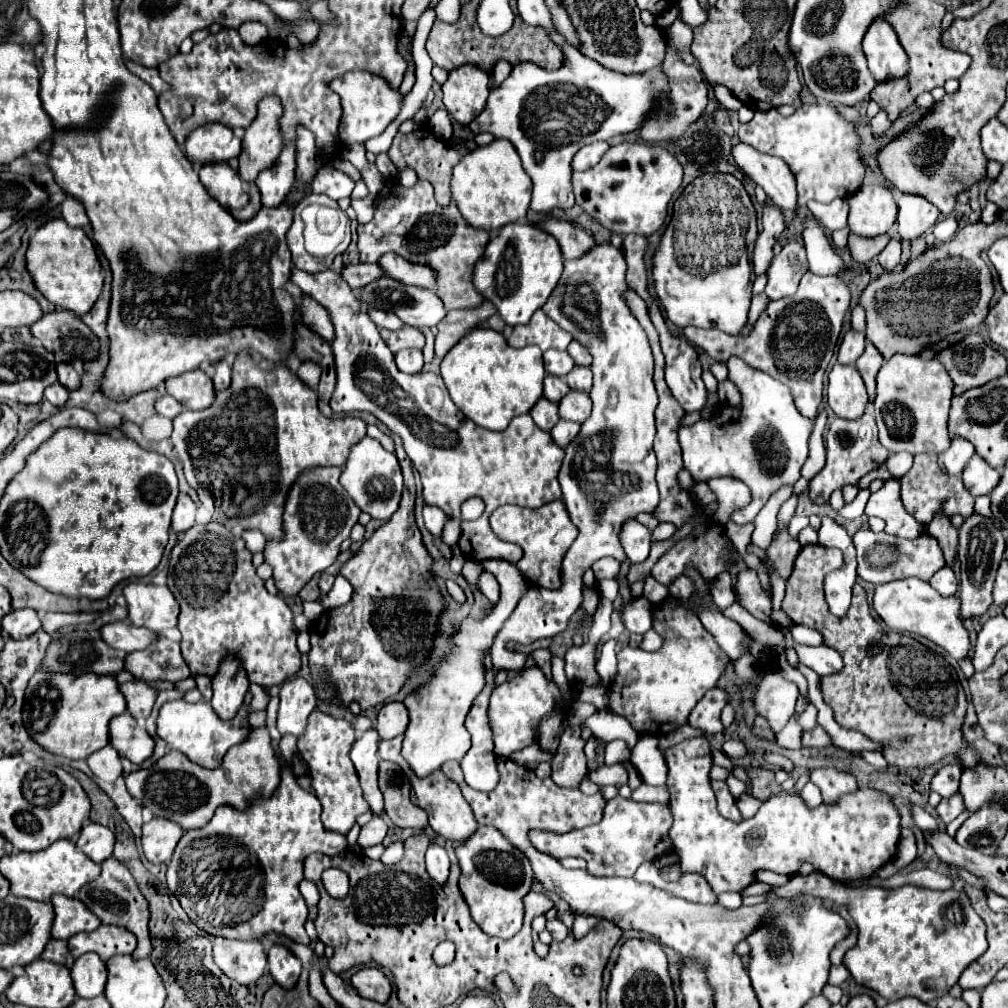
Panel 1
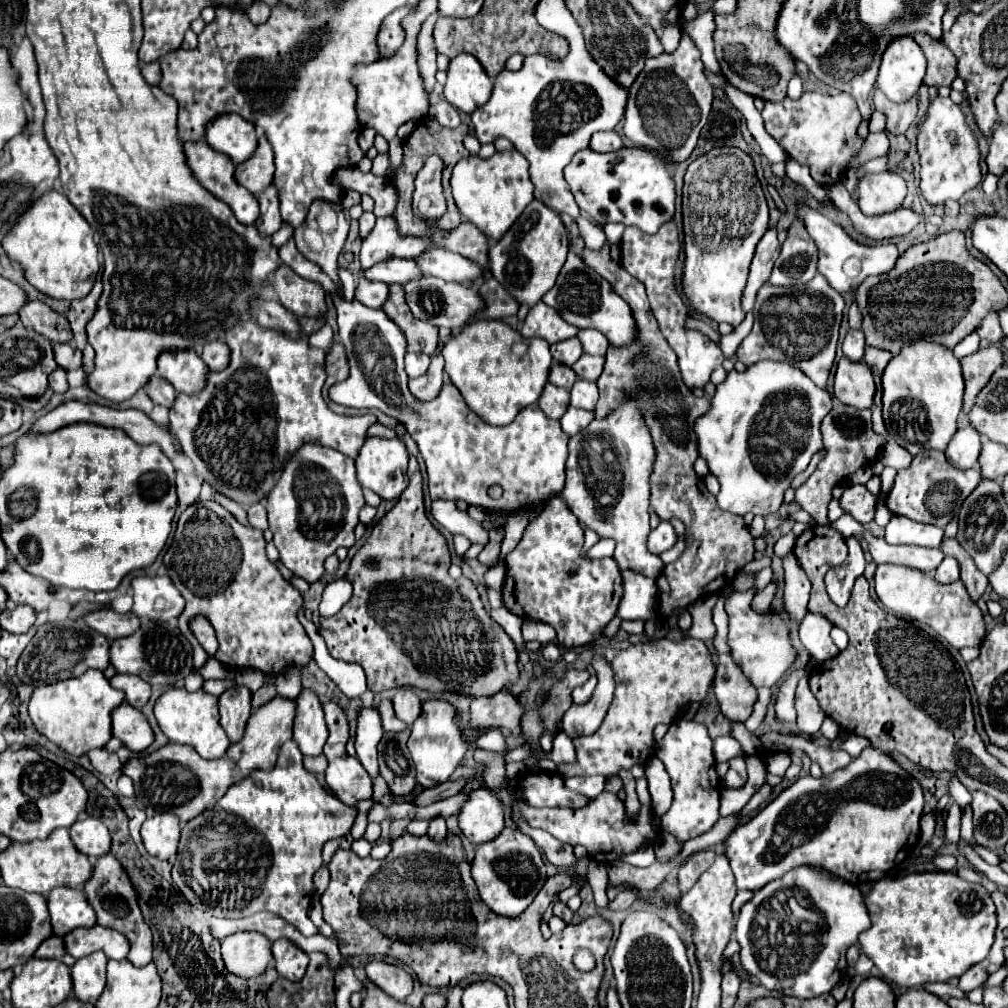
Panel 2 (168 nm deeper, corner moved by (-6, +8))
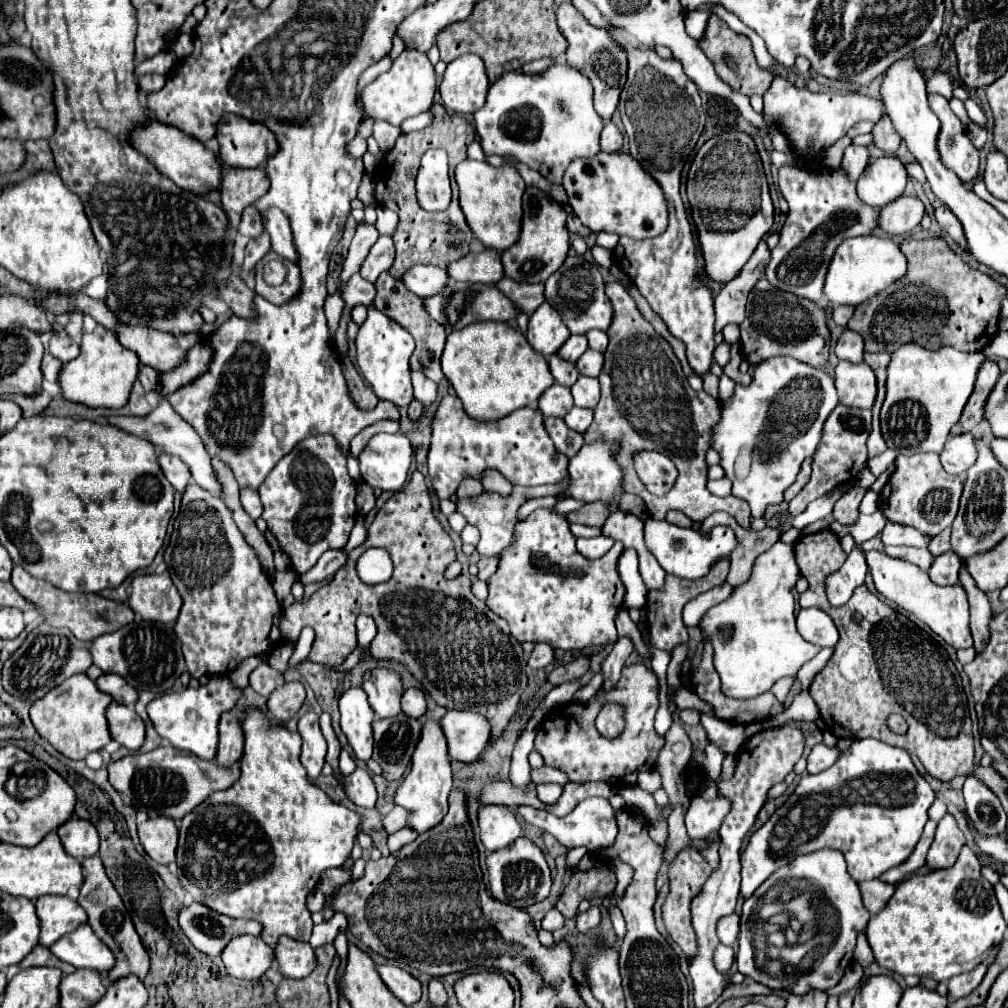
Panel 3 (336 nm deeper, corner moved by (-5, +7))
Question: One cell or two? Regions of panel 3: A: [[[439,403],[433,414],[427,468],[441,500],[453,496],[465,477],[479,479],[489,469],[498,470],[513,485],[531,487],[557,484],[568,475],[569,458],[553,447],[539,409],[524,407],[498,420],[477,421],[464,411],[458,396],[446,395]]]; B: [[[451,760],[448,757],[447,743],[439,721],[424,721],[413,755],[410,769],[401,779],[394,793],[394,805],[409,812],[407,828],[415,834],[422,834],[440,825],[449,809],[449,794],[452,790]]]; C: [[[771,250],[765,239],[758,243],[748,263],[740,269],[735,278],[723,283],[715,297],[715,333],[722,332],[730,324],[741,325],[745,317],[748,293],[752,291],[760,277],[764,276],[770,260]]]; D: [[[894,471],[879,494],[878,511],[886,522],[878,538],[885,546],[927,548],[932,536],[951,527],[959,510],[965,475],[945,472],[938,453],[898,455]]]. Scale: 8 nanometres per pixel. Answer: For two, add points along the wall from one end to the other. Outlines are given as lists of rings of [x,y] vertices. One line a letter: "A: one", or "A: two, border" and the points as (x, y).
A: one
B: one
C: one
D: two, border (888, 521), (911, 526), (930, 537)

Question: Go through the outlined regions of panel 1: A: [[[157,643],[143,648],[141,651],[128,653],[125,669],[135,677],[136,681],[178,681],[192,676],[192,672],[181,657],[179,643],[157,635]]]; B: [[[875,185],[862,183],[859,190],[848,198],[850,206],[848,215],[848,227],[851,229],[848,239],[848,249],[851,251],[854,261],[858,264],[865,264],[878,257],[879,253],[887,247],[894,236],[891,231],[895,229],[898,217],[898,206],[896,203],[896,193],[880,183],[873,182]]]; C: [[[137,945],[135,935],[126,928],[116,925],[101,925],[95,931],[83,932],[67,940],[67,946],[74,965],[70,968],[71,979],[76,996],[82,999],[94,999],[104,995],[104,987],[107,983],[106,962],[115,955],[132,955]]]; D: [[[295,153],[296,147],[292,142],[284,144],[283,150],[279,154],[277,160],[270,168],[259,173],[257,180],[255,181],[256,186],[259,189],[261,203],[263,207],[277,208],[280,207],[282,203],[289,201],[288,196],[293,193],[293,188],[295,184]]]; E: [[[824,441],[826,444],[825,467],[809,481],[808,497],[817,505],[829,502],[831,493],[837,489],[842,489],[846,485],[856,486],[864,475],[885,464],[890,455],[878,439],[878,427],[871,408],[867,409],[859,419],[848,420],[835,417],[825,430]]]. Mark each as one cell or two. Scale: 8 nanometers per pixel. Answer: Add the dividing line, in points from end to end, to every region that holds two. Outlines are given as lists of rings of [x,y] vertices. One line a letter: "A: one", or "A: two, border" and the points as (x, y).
A: one
B: two, border (890, 232), (883, 232), (875, 236), (850, 234)
C: two, border (74, 959), (85, 952), (92, 951), (105, 962)
D: one
E: one

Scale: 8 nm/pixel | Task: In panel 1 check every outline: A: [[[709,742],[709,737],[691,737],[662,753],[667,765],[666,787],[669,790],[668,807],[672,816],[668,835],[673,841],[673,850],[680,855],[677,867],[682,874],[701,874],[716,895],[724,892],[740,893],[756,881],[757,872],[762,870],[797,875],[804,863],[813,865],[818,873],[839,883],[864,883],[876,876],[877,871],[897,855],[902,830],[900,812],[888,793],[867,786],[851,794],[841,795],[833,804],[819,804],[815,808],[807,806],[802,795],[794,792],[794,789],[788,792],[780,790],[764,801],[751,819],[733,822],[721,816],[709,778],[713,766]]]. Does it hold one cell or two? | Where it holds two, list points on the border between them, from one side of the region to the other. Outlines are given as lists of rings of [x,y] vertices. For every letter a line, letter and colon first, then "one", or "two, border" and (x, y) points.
A: one

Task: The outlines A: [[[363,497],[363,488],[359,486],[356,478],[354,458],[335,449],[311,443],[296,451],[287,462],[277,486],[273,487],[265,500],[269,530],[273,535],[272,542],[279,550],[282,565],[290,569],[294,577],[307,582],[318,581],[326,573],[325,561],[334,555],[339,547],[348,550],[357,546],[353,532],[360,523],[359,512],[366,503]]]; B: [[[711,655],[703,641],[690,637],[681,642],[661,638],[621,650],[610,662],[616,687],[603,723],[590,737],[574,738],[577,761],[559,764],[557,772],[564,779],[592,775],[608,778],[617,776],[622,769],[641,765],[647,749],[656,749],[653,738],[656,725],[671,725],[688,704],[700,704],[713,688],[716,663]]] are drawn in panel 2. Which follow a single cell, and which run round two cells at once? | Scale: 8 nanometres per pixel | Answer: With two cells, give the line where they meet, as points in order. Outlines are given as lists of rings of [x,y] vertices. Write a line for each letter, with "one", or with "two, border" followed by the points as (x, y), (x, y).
A: one
B: one

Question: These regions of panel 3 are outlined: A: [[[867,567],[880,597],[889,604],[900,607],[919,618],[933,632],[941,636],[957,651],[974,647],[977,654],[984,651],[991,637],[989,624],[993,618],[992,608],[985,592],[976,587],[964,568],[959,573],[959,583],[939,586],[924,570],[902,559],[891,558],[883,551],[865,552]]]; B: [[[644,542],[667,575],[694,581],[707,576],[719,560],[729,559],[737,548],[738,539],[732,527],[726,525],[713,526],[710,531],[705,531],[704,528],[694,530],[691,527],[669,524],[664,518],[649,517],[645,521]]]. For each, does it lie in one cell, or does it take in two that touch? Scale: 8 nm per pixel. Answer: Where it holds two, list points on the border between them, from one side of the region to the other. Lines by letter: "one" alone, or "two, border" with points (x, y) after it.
A: two, border (959, 582), (967, 596), (968, 626), (973, 646)
B: one

